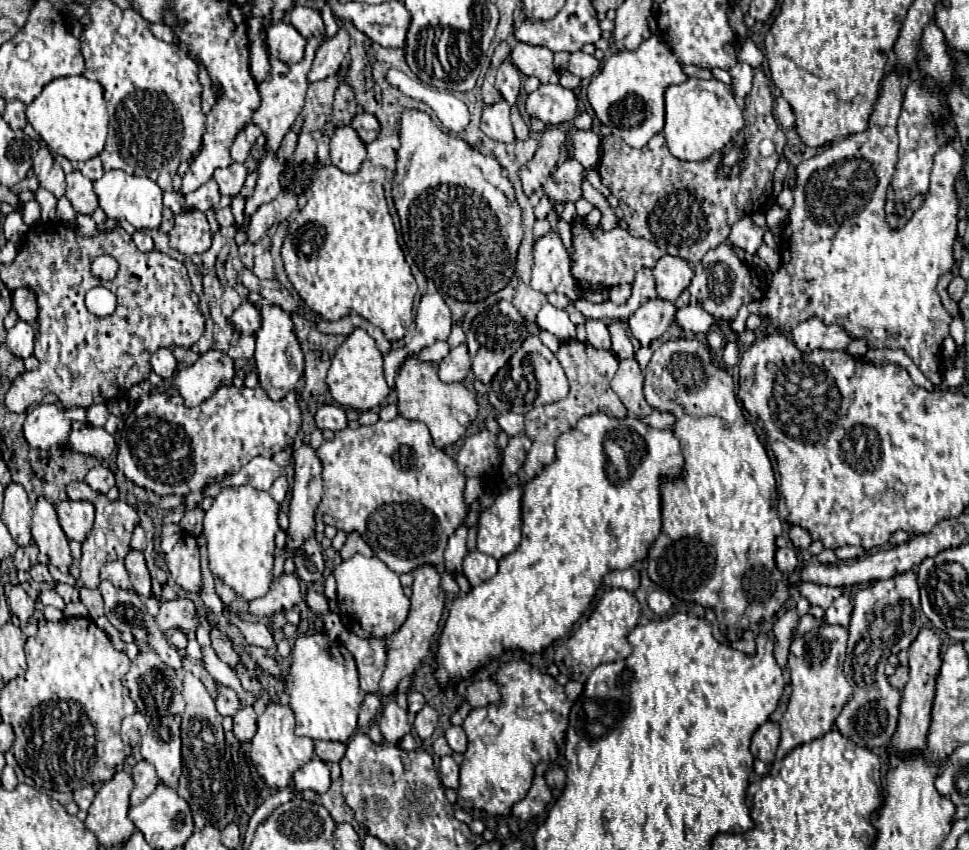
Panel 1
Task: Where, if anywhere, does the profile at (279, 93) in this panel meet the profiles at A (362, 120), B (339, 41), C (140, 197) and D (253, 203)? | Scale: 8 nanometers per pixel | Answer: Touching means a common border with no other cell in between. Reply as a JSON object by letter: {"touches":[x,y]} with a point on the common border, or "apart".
{"A":"apart","B":{"touches":[312,62]},"C":"apart","D":{"touches":[269,151]}}

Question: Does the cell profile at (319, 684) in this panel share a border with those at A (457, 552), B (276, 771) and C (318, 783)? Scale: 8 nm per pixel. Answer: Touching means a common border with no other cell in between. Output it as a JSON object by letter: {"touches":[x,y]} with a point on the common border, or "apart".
{"A":"apart","B":{"touches":[295,723]},"C":"apart"}

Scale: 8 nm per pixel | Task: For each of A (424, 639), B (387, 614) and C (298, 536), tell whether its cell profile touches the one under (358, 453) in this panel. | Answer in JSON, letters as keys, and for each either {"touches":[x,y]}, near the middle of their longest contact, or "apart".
{"A":{"touches":[426,564]},"B":{"touches":[386,565]},"C":{"touches":[321,479]}}

